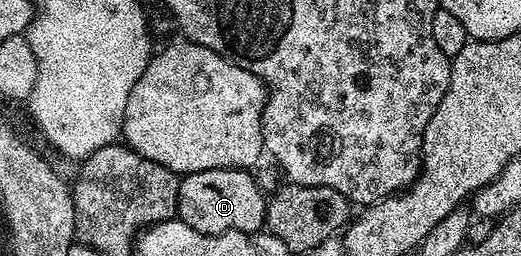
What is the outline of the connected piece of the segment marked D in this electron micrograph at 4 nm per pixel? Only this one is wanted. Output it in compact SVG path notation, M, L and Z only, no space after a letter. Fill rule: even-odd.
M215 168L187 173L181 179L176 211L186 226L207 236L223 232L251 234L266 224L266 195L256 185L251 171L243 168Z

